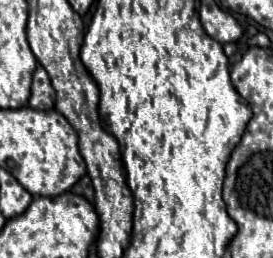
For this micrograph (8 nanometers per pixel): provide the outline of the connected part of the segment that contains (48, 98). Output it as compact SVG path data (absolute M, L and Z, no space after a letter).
M38 65L36 73L34 73L32 95L30 95L28 105L34 107L34 109L52 109L54 101L56 101L56 93L54 93L54 89L50 85L50 77L44 71L44 67Z

